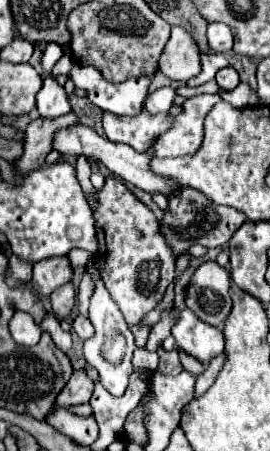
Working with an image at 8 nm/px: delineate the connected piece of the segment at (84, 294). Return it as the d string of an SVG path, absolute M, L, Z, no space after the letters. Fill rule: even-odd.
M84 273L78 289L78 309L82 315L88 315L88 297L92 297L92 293L94 293L94 279L88 273Z

